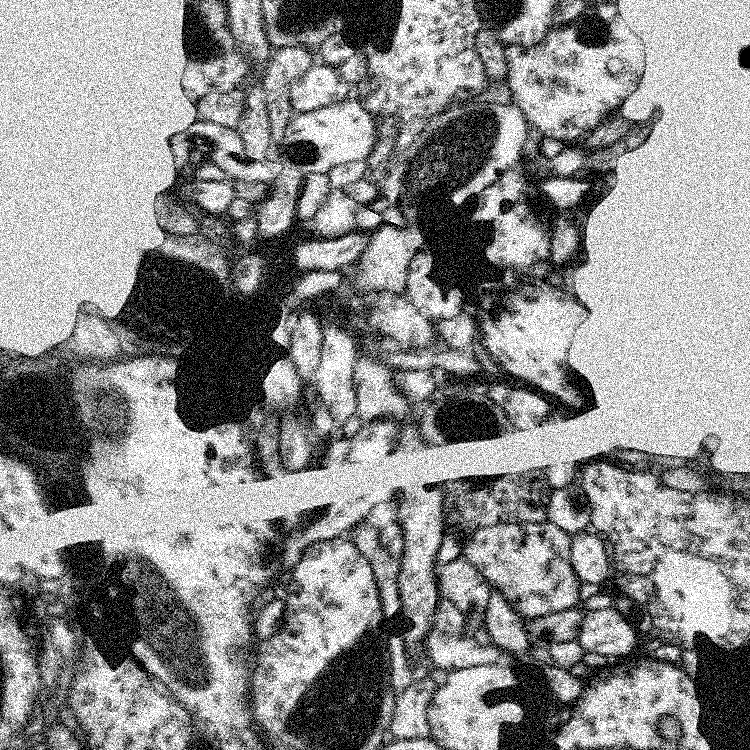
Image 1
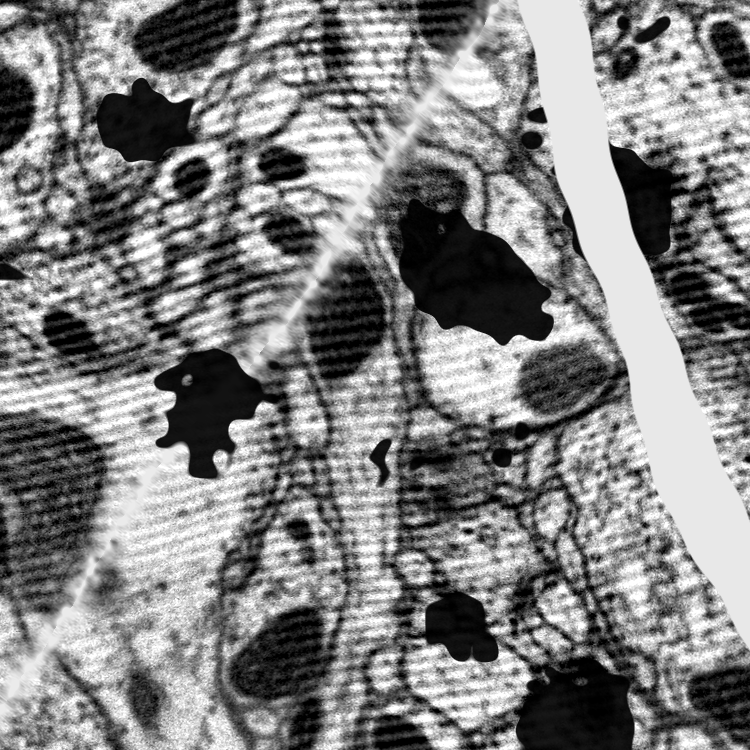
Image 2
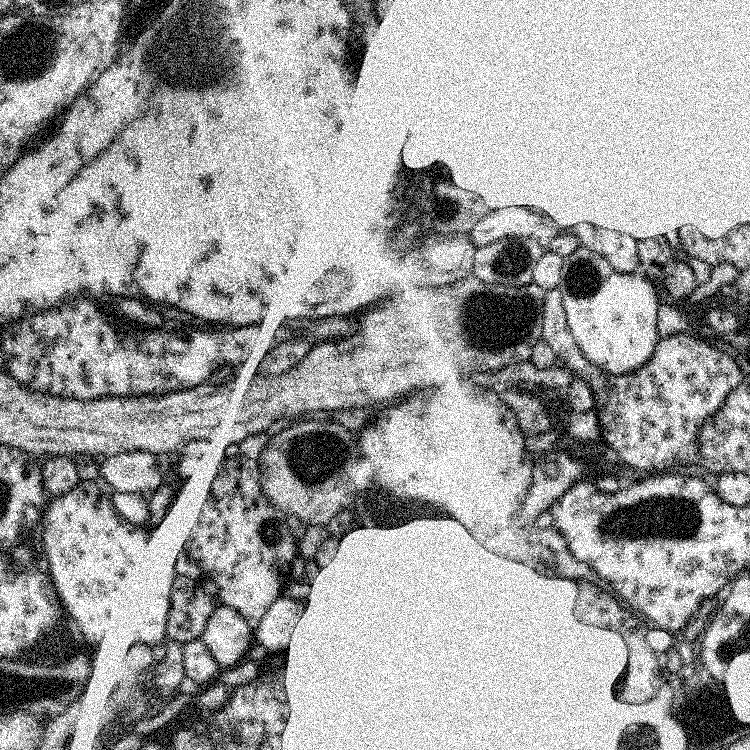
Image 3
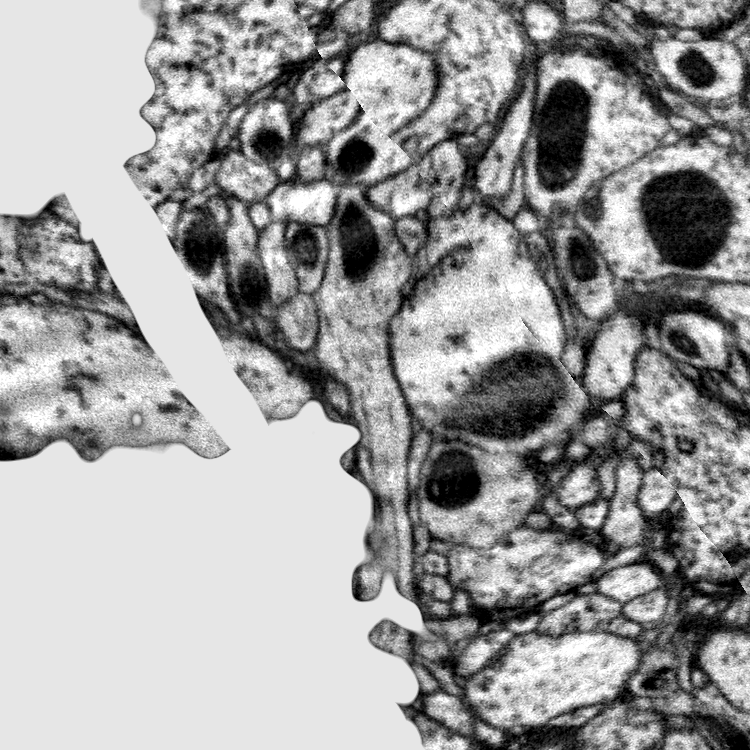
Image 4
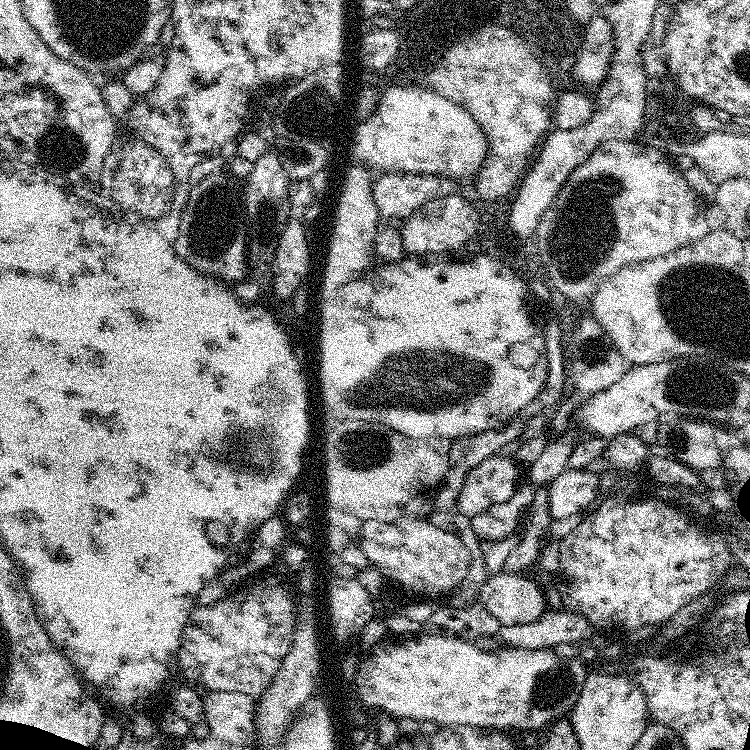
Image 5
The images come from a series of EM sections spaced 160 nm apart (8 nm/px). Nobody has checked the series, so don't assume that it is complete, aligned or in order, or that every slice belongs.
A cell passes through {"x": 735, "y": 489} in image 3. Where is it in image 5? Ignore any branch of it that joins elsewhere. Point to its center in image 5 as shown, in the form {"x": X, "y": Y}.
{"x": 575, "y": 110}

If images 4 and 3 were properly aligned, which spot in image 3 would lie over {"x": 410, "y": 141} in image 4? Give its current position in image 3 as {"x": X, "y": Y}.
{"x": 582, "y": 365}

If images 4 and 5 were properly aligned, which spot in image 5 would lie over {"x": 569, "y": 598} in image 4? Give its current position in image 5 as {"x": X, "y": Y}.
{"x": 460, "y": 606}

